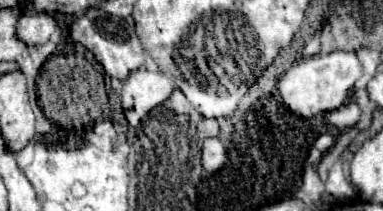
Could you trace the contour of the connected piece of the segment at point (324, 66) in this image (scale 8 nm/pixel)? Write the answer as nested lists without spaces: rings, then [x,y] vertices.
[[[332,51],[326,55],[314,55],[310,59],[304,59],[302,63],[292,65],[284,73],[284,77],[278,81],[278,91],[284,103],[294,113],[302,117],[314,117],[318,113],[326,113],[344,105],[354,89],[354,83],[360,79],[360,75],[362,75],[362,65],[356,53]]]

